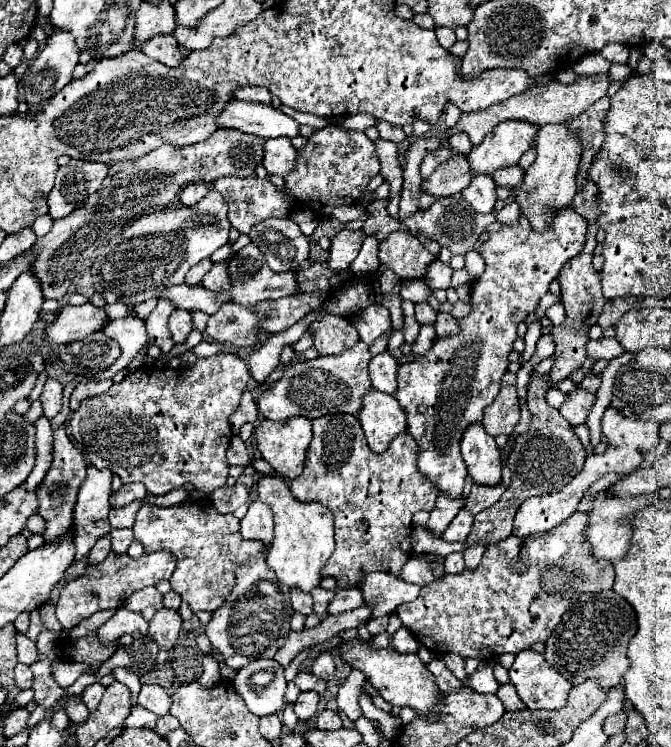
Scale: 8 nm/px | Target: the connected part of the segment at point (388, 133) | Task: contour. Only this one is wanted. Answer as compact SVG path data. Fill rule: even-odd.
M377 122L375 124L379 130L379 136L384 140L391 140L391 142L401 142L405 138L405 132L401 126L393 126L389 122Z

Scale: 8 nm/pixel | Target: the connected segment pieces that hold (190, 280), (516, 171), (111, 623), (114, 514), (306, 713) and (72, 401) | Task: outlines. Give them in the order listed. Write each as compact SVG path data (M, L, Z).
M207 258L207 260L201 260L199 264L195 264L189 272L187 272L187 276L185 276L185 282L187 284L191 284L191 286L195 286L195 284L201 284L201 278L209 272L209 268L213 266L213 262L211 262L211 258Z
M507 166L507 168L499 168L499 172L493 172L495 184L509 190L519 188L523 178L525 178L525 170L521 166Z
M119 608L115 610L115 614L97 630L97 636L101 640L101 644L111 644L113 640L117 640L119 636L127 634L127 632L147 632L147 620L137 614L131 612L127 608Z
M135 500L135 504L129 504L127 508L113 508L109 512L109 524L113 528L133 528L133 520L141 504L143 504L141 500Z
M301 692L297 702L295 702L295 714L301 722L307 722L315 716L317 712L317 704L319 704L319 694L315 692Z
M103 380L103 382L81 382L73 388L71 396L69 396L69 408L75 412L81 404L81 400L91 398L91 396L99 396L103 392L107 392L107 388L111 388L111 380Z

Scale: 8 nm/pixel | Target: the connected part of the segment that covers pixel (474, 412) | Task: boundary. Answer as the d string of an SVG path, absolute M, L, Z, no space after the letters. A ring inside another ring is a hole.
M565 208L555 216L547 232L535 232L527 224L527 218L521 216L517 226L503 226L499 232L491 234L489 240L479 248L479 254L485 260L485 272L479 280L473 282L471 288L471 314L461 322L459 336L451 340L435 340L435 344L417 360L401 364L397 372L397 402L407 412L407 432L415 438L419 452L417 452L417 466L419 472L439 490L439 494L447 494L451 500L459 498L463 492L463 482L467 478L467 466L459 452L459 442L463 432L471 426L481 422L483 410L495 400L499 392L499 380L507 372L507 356L513 350L513 342L517 338L517 324L527 318L527 314L535 312L537 302L543 294L549 292L549 284L557 278L559 270L567 260L577 256L583 248L583 232L587 230L587 222L581 216L575 216L571 208Z

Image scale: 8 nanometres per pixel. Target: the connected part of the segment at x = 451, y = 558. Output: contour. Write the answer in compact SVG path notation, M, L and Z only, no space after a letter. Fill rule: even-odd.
M453 552L445 557L445 572L455 574L465 569L463 552Z

